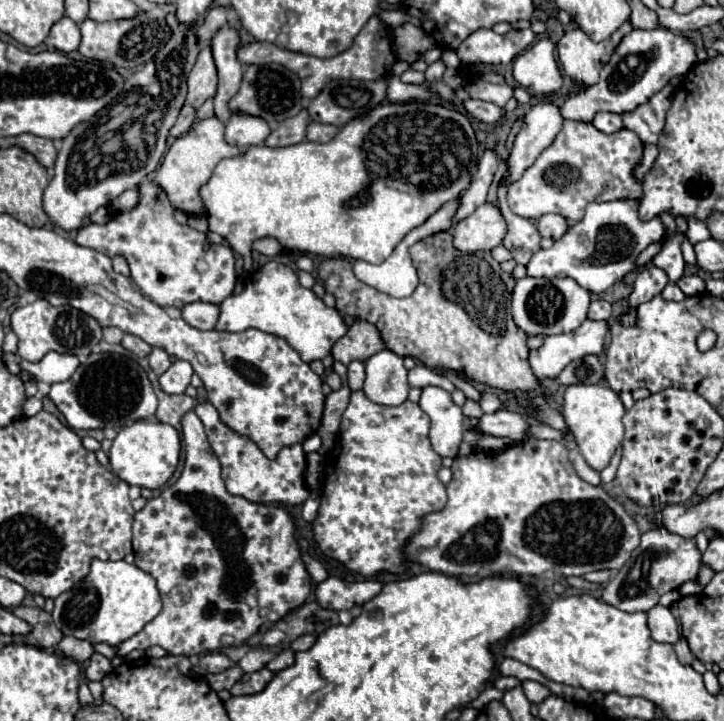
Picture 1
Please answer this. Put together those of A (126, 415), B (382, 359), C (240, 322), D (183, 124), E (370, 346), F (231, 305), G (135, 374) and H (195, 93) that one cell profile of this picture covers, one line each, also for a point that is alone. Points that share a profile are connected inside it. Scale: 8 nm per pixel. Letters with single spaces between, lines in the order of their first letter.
A G
B
C F
D
E
H

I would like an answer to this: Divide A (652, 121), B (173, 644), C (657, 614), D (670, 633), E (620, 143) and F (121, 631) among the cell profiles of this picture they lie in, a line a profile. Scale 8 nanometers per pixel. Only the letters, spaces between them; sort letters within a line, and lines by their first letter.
A
B
C D
E
F

